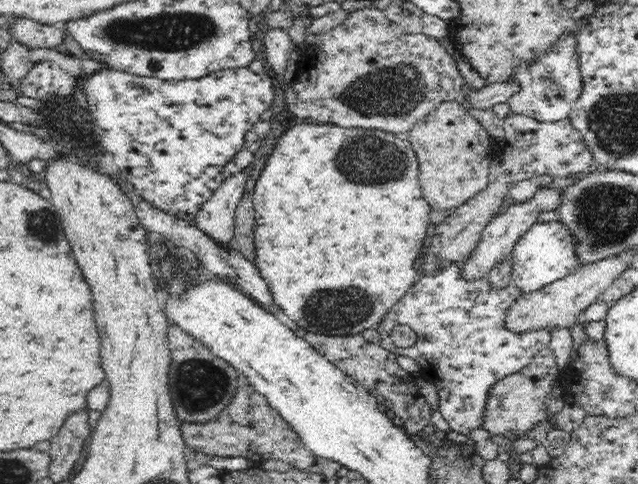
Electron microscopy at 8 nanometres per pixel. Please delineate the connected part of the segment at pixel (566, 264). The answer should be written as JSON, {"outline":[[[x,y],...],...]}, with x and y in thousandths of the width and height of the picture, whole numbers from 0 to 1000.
{"outline":[[[879,452],[839,459],[804,508],[803,585],[817,591],[820,601],[835,601],[898,562],[912,545],[904,498],[904,483]]]}

